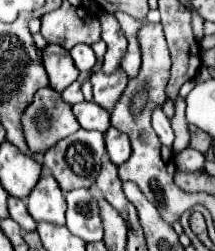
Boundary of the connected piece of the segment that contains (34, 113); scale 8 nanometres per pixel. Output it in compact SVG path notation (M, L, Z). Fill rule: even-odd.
M43 87L33 95L33 101L21 115L21 125L27 147L35 157L41 157L55 143L81 127L71 105L61 101L61 93L51 87Z

